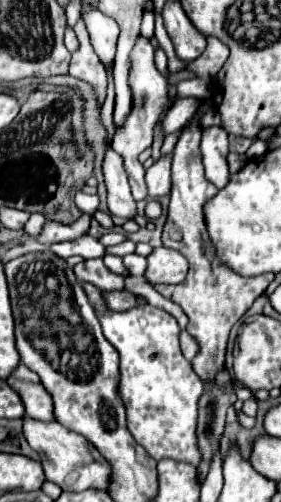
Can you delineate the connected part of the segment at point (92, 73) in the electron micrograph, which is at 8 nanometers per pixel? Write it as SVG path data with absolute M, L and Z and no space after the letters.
M80 19L74 27L78 41L80 41L80 49L72 55L72 63L70 63L70 75L88 83L98 99L98 105L104 103L106 97L106 71L98 59L98 55L94 53L94 49L90 47L90 39L84 27L84 21Z

